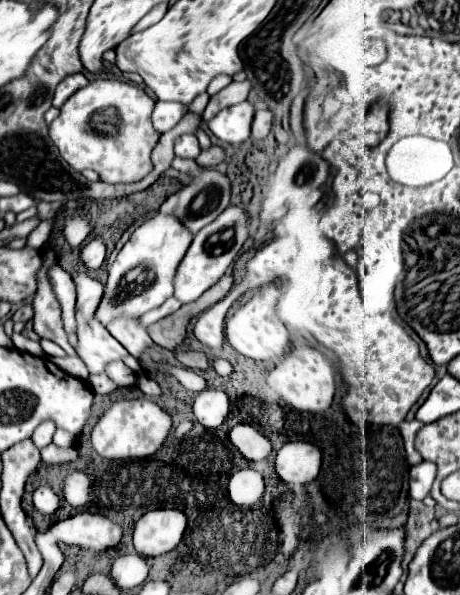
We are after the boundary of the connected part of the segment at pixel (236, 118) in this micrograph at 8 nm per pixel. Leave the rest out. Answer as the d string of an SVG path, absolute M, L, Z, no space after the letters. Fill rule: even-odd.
M244 100L240 104L234 104L234 106L228 106L228 108L220 110L208 122L208 128L220 140L238 146L238 144L242 144L250 138L250 128L252 128L254 114L256 114L254 104L250 100Z

